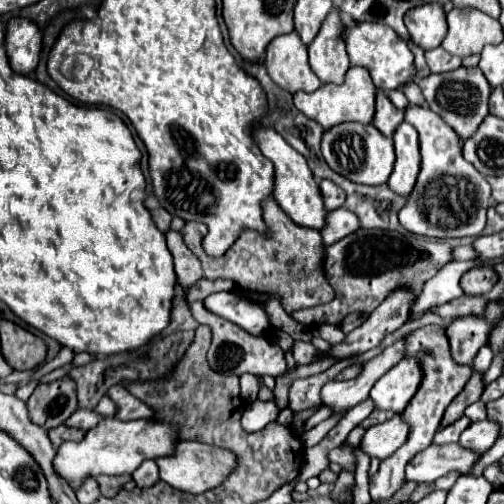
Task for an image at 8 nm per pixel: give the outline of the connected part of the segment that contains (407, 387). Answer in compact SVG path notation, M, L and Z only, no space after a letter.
M403 358L397 366L385 372L369 392L375 408L391 410L395 414L403 412L409 398L415 394L421 382L421 366L413 358Z

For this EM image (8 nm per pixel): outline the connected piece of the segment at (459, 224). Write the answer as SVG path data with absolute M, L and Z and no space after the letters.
M409 104L405 108L405 122L413 124L413 128L419 132L419 144L421 144L421 172L415 184L413 192L431 192L441 194L445 198L445 212L439 220L433 222L433 218L427 214L425 206L417 200L413 200L413 194L407 198L407 204L399 212L399 222L405 230L419 234L419 236L433 236L433 238L461 238L461 236L479 236L485 228L485 212L489 208L489 196L491 188L483 174L479 174L473 164L469 164L459 148L459 136L443 122L443 118L437 118L427 106L413 106Z

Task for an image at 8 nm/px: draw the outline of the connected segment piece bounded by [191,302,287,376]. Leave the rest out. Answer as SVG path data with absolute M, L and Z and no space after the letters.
M193 302L191 304L191 314L199 324L207 324L213 330L213 342L211 348L207 352L207 360L209 360L209 368L223 374L223 376L241 376L245 372L255 374L255 376L281 376L287 372L287 360L283 350L279 348L279 344L271 342L269 338L261 338L261 336L251 336L249 332L241 330L239 326L233 326L233 322L219 318L211 312L205 310L203 302Z

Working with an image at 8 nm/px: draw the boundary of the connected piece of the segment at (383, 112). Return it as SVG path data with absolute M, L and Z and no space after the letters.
M377 92L377 108L375 108L375 118L373 118L373 126L385 134L385 136L391 136L397 126L403 122L403 110L397 110L385 92Z

